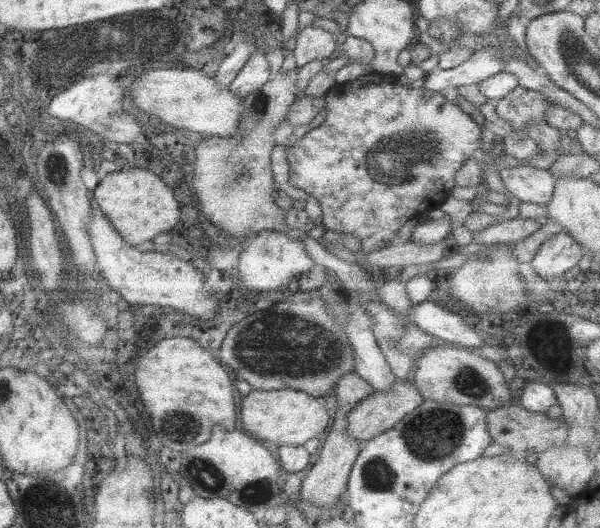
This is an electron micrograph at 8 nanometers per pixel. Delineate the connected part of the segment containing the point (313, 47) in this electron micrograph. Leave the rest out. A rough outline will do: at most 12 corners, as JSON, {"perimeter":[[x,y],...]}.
{"perimeter":[[306,26],[295,36],[296,67],[335,51],[336,34]]}

